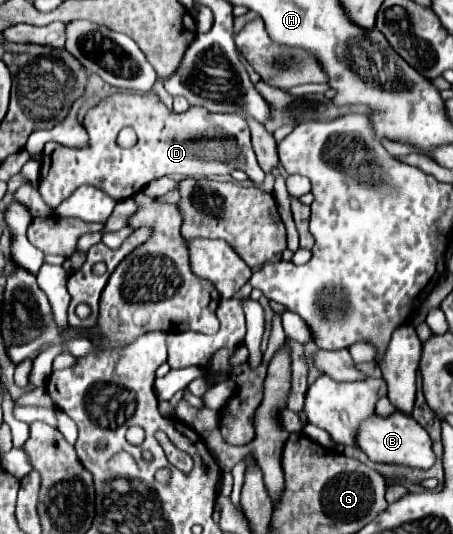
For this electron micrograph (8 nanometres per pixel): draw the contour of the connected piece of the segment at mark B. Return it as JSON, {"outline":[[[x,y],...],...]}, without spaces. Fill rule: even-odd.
{"outline":[[[395,412],[389,418],[379,418],[379,416],[369,418],[369,422],[363,422],[363,428],[357,432],[357,442],[361,442],[361,450],[369,456],[369,460],[379,464],[397,464],[397,466],[429,470],[437,462],[437,456],[433,452],[433,442],[427,430],[415,418],[403,412]]]}

